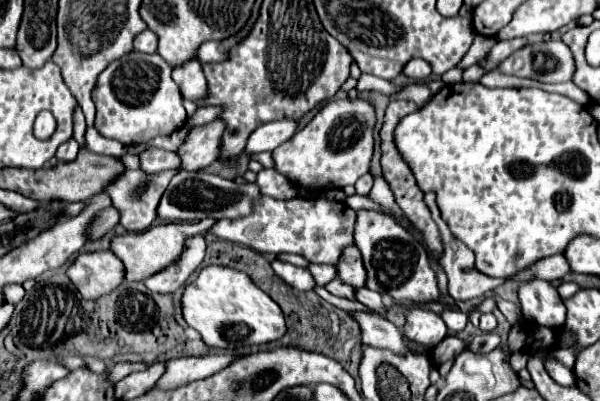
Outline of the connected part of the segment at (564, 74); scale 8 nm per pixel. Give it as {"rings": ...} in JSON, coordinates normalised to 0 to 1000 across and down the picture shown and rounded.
{"rings":[[[887,102],[840,147],[830,177],[860,192],[883,192],[903,207],[940,207],[950,202],[957,157],[937,102]]]}

